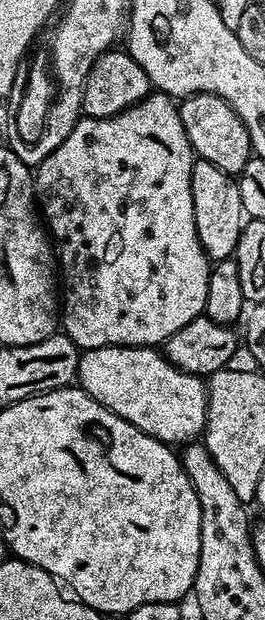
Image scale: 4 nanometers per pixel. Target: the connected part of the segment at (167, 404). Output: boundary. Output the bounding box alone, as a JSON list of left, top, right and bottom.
[76,346,208,444]

